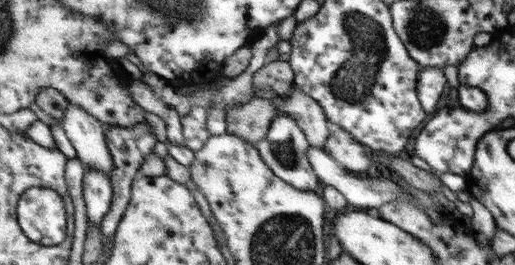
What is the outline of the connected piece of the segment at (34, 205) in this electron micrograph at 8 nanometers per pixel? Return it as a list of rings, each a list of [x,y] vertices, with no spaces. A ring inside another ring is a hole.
[[[33,187],[20,197],[20,225],[33,242],[56,247],[68,237],[69,214],[64,198],[52,188]]]

